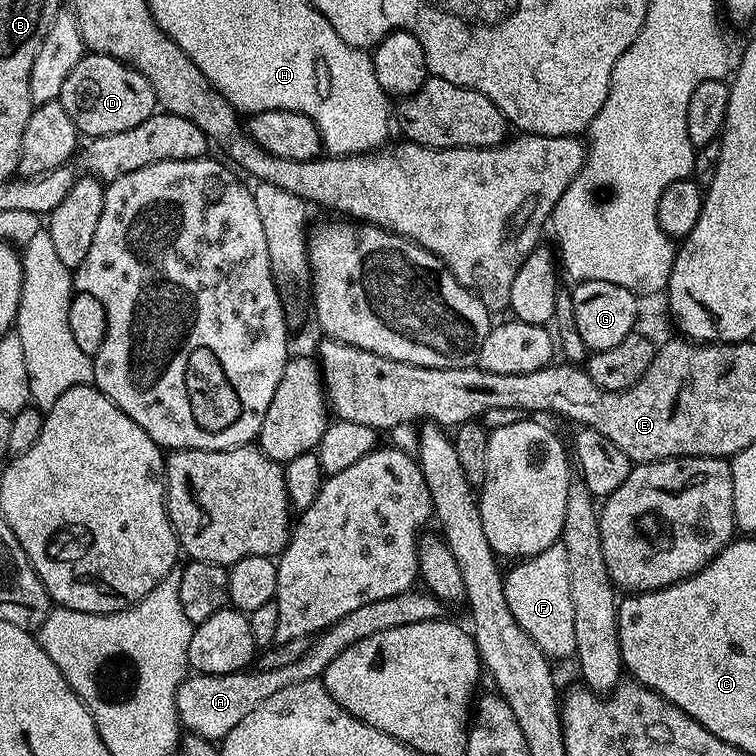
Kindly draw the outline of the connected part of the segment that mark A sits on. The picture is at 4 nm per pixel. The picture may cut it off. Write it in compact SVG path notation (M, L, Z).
M413 590L394 594L394 598L382 598L378 602L370 602L358 606L358 610L350 610L346 618L334 622L315 637L310 650L298 658L298 662L290 662L290 666L282 666L278 670L245 670L231 672L225 676L189 675L178 686L176 691L176 717L191 735L201 736L213 742L224 739L254 706L262 706L266 698L298 682L306 682L323 677L324 672L334 662L342 650L346 650L354 642L368 638L370 634L378 634L382 630L394 630L398 626L421 624L427 620L435 620L441 615L441 601L424 590Z

